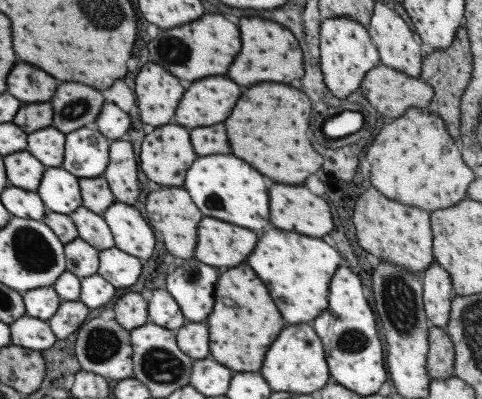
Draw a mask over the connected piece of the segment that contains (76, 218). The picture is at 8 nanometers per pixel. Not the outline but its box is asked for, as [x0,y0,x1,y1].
[69,205,114,251]

